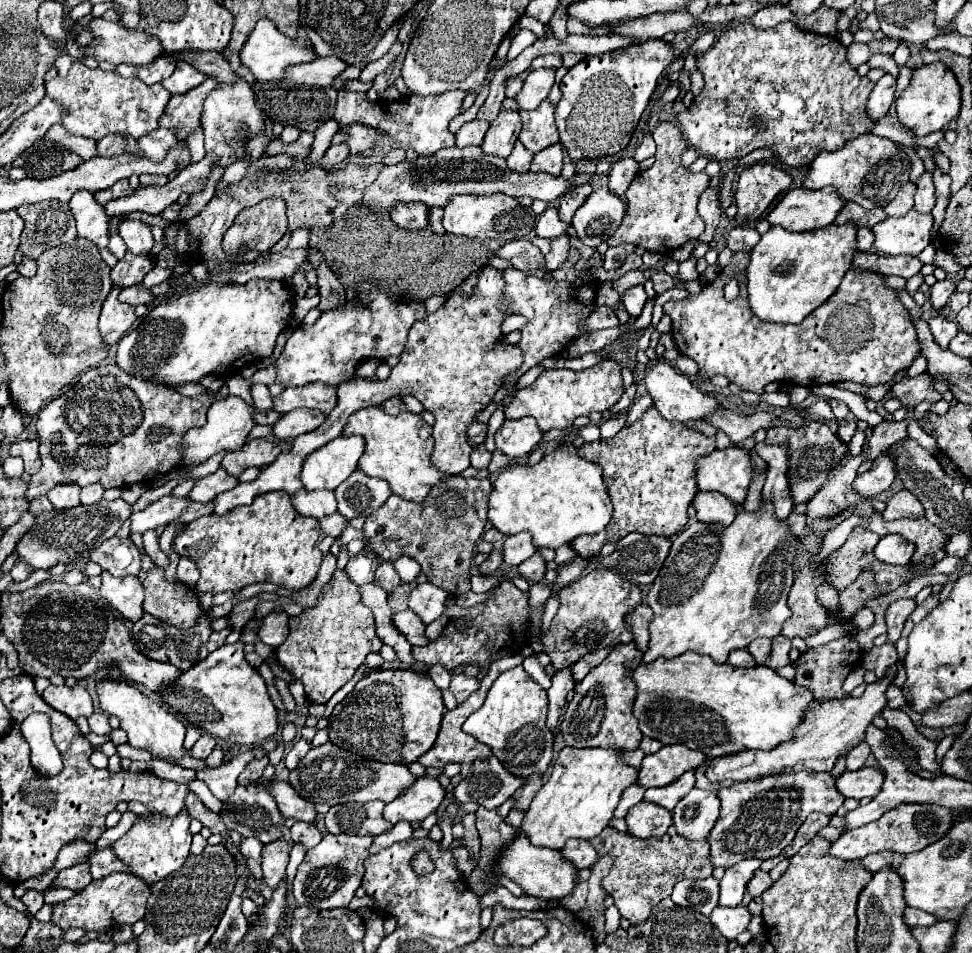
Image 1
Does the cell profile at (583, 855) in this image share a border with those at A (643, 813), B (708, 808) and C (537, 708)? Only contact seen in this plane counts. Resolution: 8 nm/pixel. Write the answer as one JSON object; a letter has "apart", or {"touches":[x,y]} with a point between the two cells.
{"A":"apart","B":"apart","C":"apart"}

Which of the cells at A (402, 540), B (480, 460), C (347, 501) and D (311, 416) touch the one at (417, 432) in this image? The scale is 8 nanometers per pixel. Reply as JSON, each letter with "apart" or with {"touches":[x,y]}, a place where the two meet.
{"A":{"touches":[424,498]},"B":"apart","C":{"touches":[376,477]},"D":"apart"}

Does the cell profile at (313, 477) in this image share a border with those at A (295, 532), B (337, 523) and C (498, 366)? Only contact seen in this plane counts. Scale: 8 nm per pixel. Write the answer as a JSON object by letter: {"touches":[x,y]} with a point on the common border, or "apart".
{"A":"apart","B":"apart","C":{"touches":[311,453]}}

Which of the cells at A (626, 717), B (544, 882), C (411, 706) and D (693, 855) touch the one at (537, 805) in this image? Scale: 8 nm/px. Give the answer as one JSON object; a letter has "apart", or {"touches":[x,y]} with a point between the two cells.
{"A":{"touches":[595,746]},"B":{"touches":[536,845]},"C":"apart","D":{"touches":[599,833]}}

